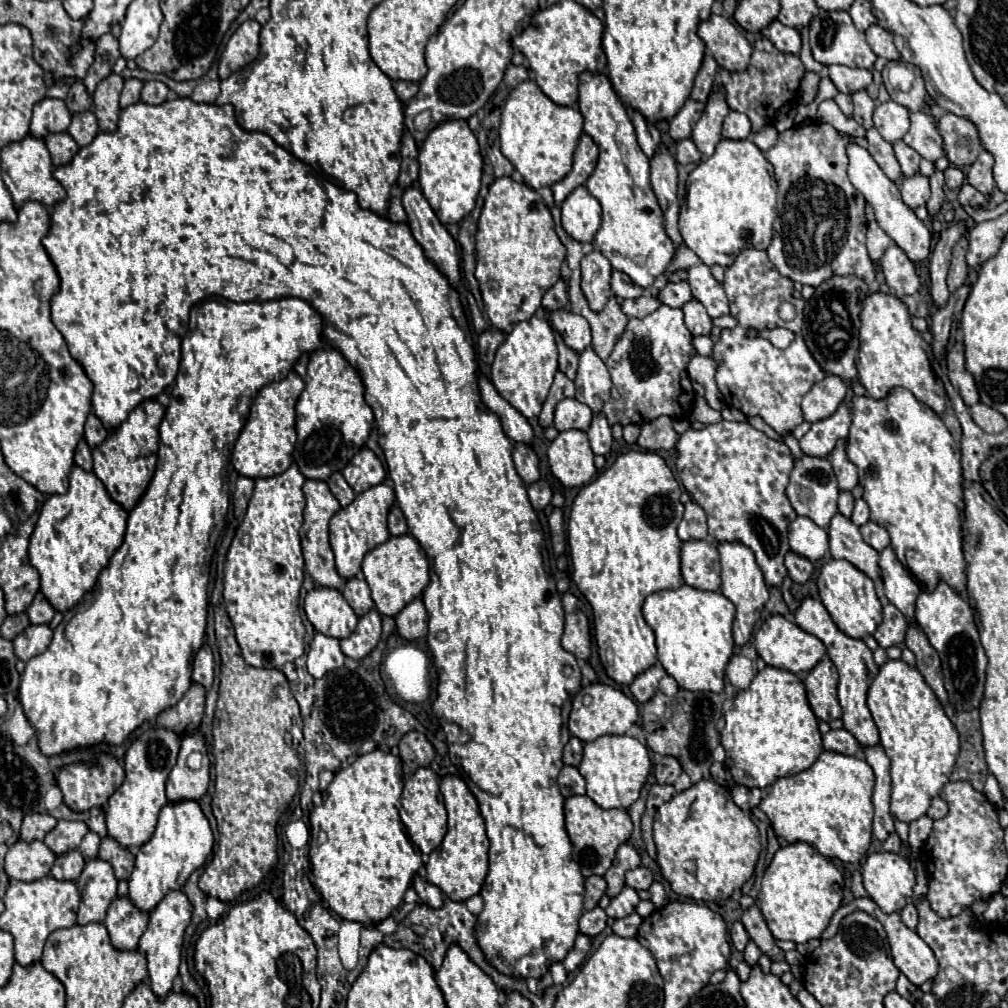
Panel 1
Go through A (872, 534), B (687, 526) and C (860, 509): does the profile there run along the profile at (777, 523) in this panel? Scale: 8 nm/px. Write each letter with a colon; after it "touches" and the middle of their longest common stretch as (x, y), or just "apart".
A: apart
B: touches (705, 516)
C: apart

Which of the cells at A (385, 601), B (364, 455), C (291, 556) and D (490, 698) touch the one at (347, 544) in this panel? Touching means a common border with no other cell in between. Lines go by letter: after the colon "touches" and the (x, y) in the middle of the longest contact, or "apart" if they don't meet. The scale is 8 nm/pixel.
A: touches (371, 549)
B: touches (371, 487)
C: apart
D: touches (393, 491)

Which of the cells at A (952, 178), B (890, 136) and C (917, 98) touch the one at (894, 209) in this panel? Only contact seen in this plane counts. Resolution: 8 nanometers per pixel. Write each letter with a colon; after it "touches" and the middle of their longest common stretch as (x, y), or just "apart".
A: apart
B: apart
C: apart

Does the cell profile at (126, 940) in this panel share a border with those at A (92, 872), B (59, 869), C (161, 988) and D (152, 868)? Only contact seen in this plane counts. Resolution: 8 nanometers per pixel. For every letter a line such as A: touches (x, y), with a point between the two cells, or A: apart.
A: touches (108, 907)
B: apart
C: touches (144, 931)
D: touches (136, 905)

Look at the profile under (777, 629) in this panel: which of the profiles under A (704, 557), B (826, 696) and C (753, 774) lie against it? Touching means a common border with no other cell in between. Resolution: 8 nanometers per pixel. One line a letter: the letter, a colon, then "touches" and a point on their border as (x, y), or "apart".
A: apart
B: touches (814, 665)
C: touches (783, 669)

